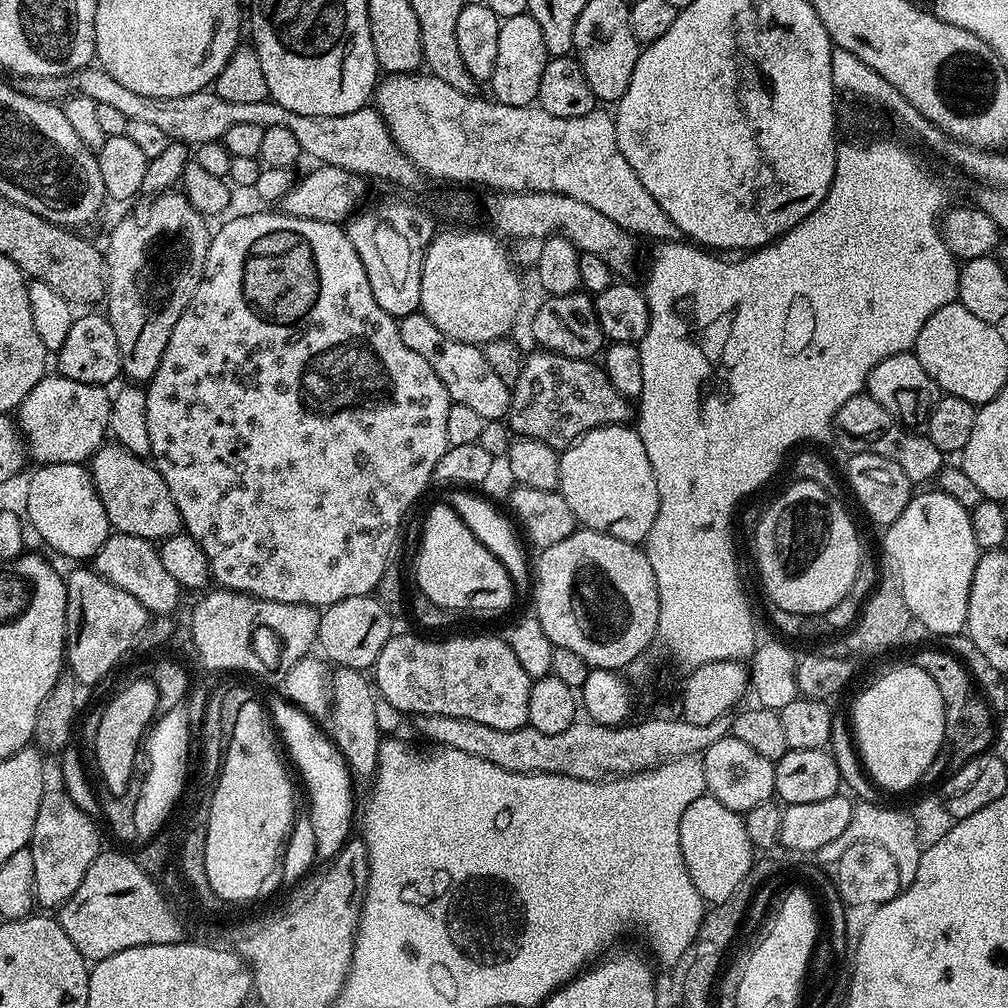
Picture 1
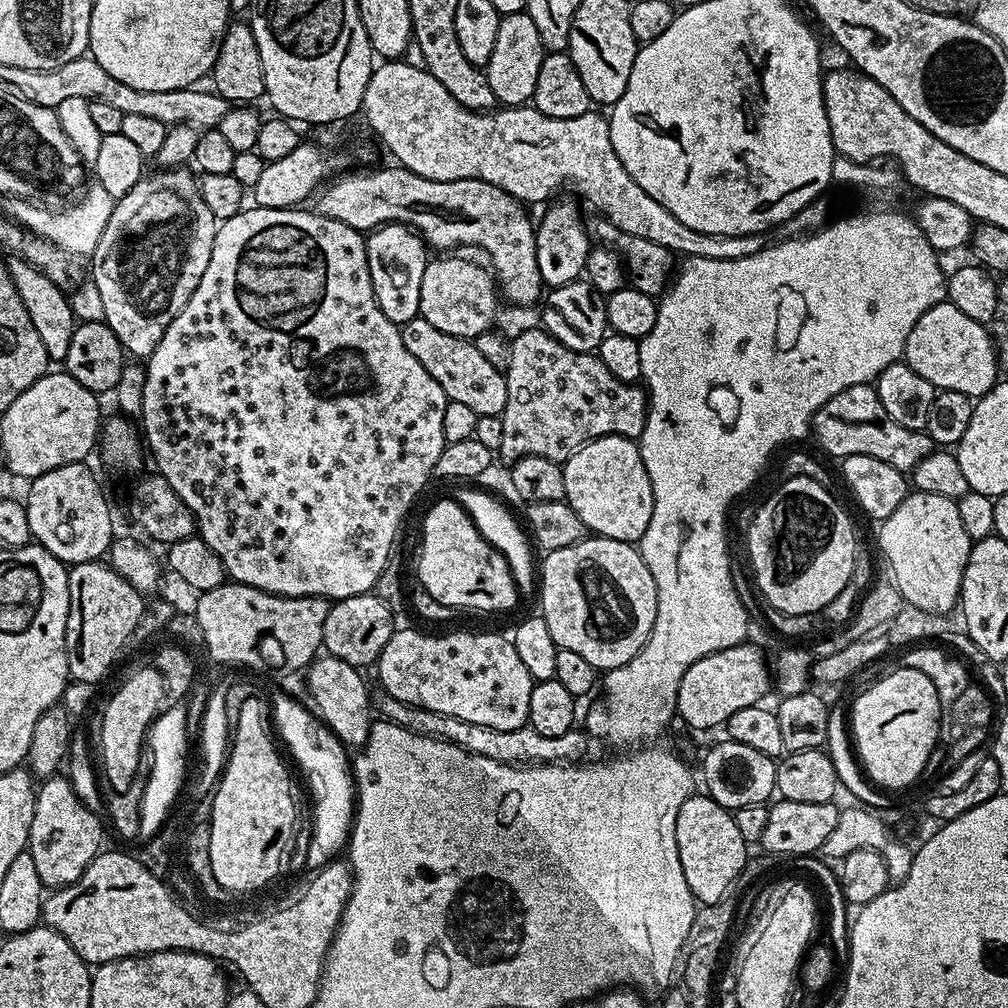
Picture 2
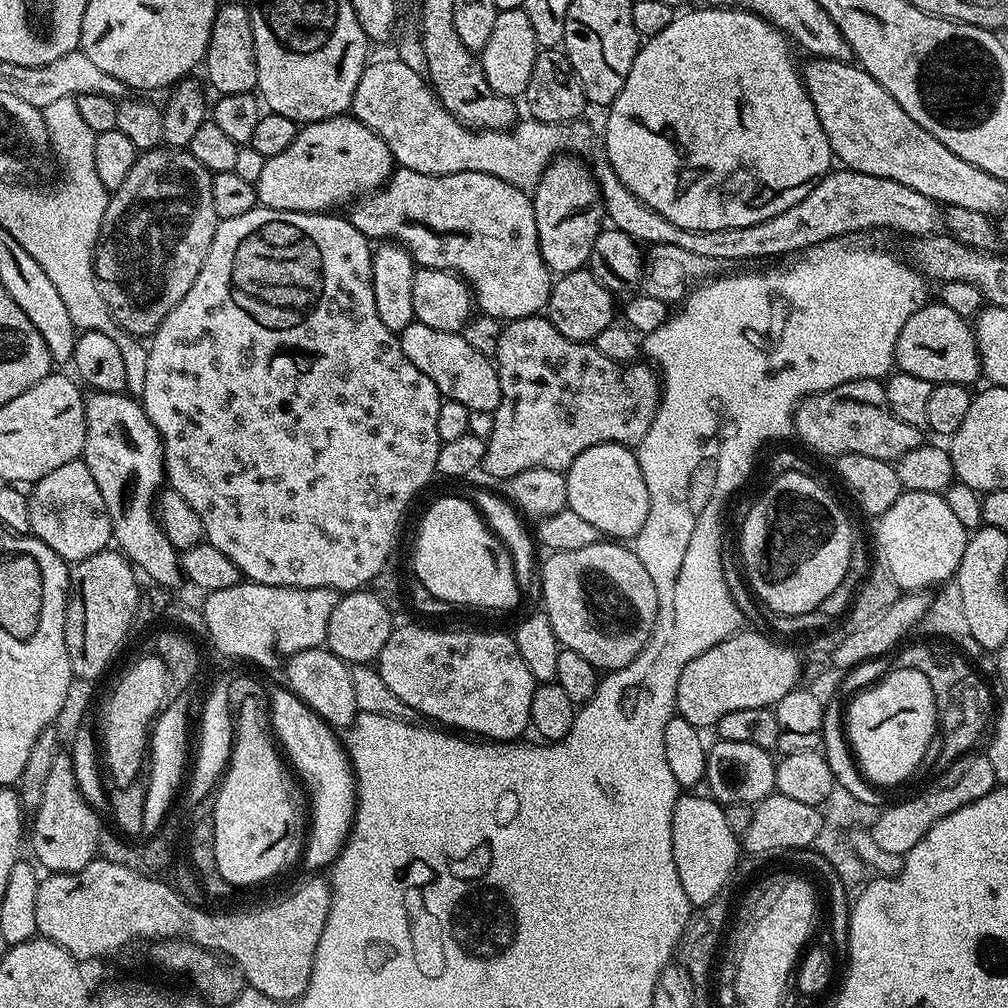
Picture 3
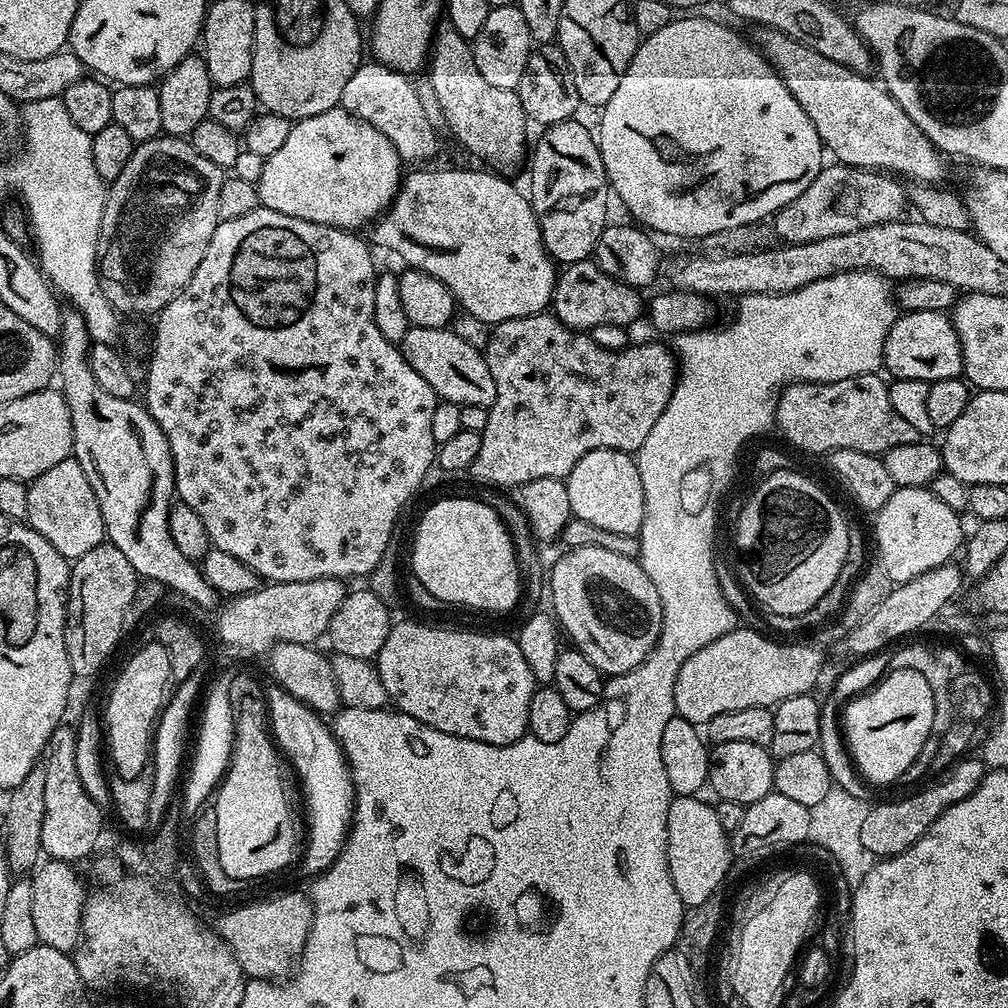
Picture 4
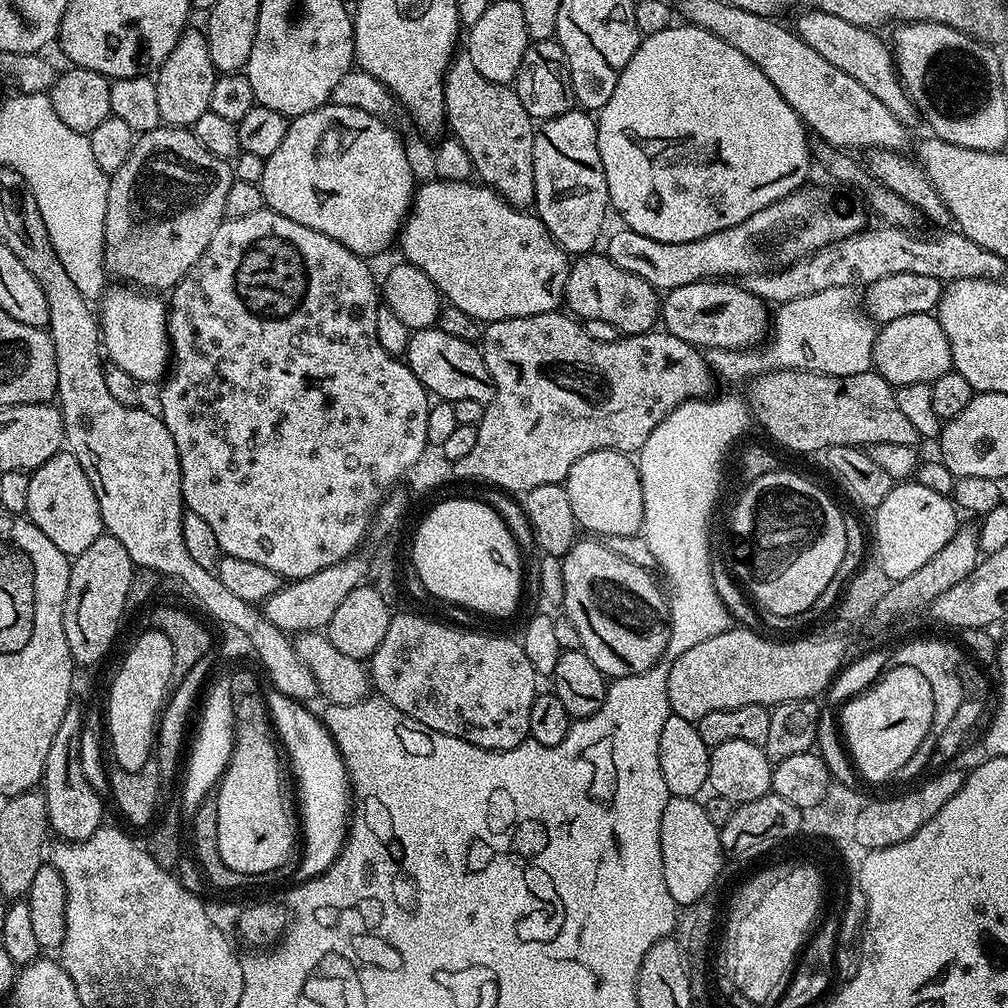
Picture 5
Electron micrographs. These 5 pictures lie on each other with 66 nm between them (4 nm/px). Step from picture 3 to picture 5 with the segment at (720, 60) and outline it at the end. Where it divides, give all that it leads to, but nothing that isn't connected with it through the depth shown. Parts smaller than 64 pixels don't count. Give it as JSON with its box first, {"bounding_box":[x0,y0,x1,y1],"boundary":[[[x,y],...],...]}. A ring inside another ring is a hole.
{"bounding_box":[596,26,812,244],"boundary":[[[673,26],[662,30],[662,34],[641,39],[638,50],[618,78],[618,86],[614,86],[614,94],[610,94],[610,102],[599,109],[596,120],[598,154],[602,158],[602,170],[606,174],[611,207],[624,219],[623,227],[667,244],[694,242],[698,238],[718,234],[718,230],[738,226],[738,222],[746,222],[750,214],[758,214],[758,210],[766,210],[766,206],[786,198],[791,192],[799,192],[805,187],[807,180],[804,179],[812,168],[812,152],[808,149],[810,133],[800,120],[800,115],[786,102],[786,98],[782,98],[782,94],[774,90],[774,82],[770,82],[770,78],[766,78],[766,74],[762,74],[762,70],[758,70],[758,66],[754,66],[754,62],[750,62],[746,54],[734,50],[730,42],[722,42],[722,38],[718,38],[710,30],[695,26],[683,27]]]}

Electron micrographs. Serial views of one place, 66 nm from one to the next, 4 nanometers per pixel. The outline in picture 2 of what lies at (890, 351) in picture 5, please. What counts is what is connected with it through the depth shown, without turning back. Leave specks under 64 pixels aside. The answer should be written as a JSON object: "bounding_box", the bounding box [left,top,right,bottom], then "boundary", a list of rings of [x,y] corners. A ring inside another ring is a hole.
{"bounding_box":[902,303,998,398],"boundary":[[[950,303],[935,304],[910,330],[902,357],[903,363],[922,374],[939,391],[958,390],[973,398],[985,396],[998,382],[998,348],[988,337],[989,329],[983,324],[974,322],[967,314],[962,314],[958,306]]]}

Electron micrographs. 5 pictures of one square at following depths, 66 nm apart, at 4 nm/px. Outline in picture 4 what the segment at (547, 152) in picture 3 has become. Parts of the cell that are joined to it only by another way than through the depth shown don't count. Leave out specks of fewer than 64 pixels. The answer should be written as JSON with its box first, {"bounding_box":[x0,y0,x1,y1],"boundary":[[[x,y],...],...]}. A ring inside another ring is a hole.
{"bounding_box":[339,62,436,161],"boundary":[[[362,62],[358,70],[354,70],[353,76],[342,90],[339,107],[362,118],[362,122],[370,122],[370,126],[382,130],[382,134],[386,134],[386,138],[394,142],[401,161],[430,159],[436,152],[436,132],[428,121],[428,112],[424,109],[415,86],[408,81],[411,79],[386,64],[371,63]]]}

